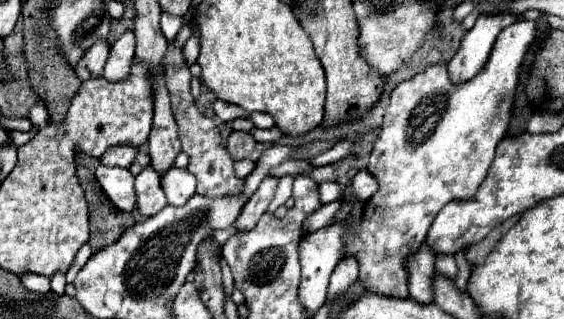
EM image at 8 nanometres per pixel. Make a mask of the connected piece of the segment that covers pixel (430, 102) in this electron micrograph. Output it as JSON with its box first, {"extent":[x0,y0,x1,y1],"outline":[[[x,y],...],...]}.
{"extent":[343,21,535,299],"outline":[[[517,21],[499,33],[487,65],[473,81],[455,87],[449,81],[447,65],[433,65],[425,69],[421,75],[415,75],[413,79],[399,83],[391,93],[391,103],[383,119],[383,131],[379,133],[373,153],[367,161],[367,171],[377,179],[379,189],[365,203],[365,213],[361,215],[361,229],[357,229],[353,237],[345,237],[343,253],[343,257],[357,259],[359,283],[367,291],[399,299],[409,297],[405,269],[407,257],[421,247],[437,213],[449,201],[463,201],[467,197],[473,197],[473,193],[485,179],[485,173],[495,157],[495,147],[505,137],[519,65],[533,39],[535,21]]]}

